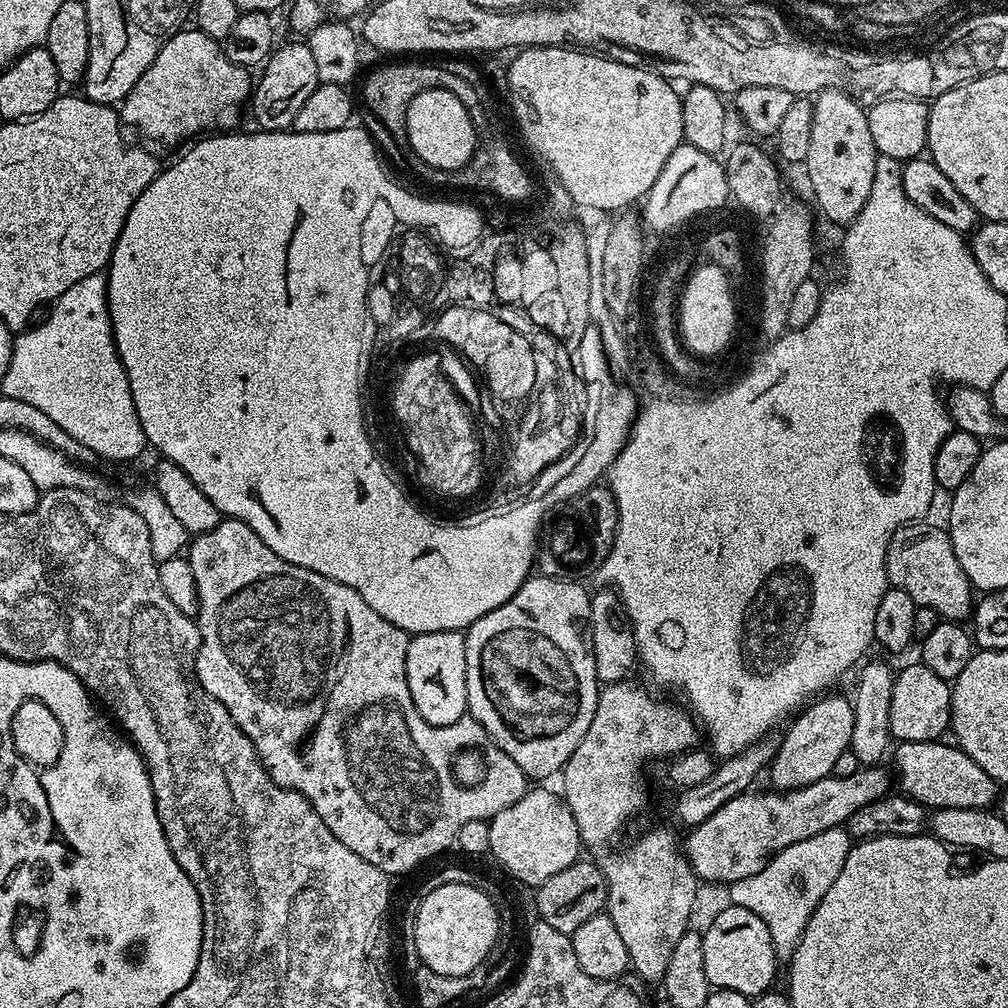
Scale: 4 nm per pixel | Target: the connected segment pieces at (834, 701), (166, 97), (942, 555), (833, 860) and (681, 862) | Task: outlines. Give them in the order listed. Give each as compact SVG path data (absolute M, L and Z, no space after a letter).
M830 694L821 695L812 702L814 704L809 703L787 725L788 733L775 749L770 765L773 789L787 790L810 786L810 782L818 782L822 778L831 776L834 761L842 753L849 751L854 727L853 701L847 695L846 697L826 695Z
M199 30L188 31L175 32L164 43L158 58L146 66L146 74L134 82L134 90L118 108L121 121L129 129L137 128L156 144L180 144L209 130L235 129L240 103L249 99L254 87L249 69L230 62L221 41Z
M928 523L906 524L894 534L884 563L889 585L906 590L906 594L914 598L917 608L930 607L945 621L967 621L967 616L969 619L974 612L973 586L958 562L958 554L954 554L947 531Z
M843 827L822 830L822 834L814 834L812 840L786 846L786 850L772 857L761 872L731 885L731 903L746 910L754 910L754 914L758 914L762 922L766 922L770 938L774 942L777 961L791 961L792 951L796 949L800 935L806 930L810 914L814 914L826 890L834 886L834 878L842 874L842 866L853 843L852 837Z
M656 828L653 832L648 832L645 836L640 836L632 845L629 846L625 852L616 852L613 856L608 856L605 860L602 860L602 867L604 869L604 877L608 883L608 902L606 905L606 914L614 922L615 928L618 930L618 934L622 937L622 942L626 945L628 951L628 963L631 971L637 972L642 979L648 984L659 985L664 979L666 974L666 966L670 966L670 958L674 955L674 946L678 946L678 938L682 938L684 932L689 931L690 924L688 919L692 916L692 907L696 904L696 884L698 885L698 877L695 870L690 866L687 855L676 845L676 836L668 828Z

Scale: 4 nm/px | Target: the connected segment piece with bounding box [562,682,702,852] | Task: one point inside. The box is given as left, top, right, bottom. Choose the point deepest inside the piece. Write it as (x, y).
(604, 786)

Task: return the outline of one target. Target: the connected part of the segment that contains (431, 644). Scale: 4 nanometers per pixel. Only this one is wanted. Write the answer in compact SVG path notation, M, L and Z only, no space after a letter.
M422 632L413 635L406 650L406 682L418 714L430 726L450 726L468 712L466 694L466 642L464 632Z

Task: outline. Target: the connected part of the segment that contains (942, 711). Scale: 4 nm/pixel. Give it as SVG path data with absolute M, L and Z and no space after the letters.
M919 662L908 664L895 673L893 694L890 698L889 730L896 742L936 742L943 732L949 731L952 722L952 685L938 678L934 670Z

